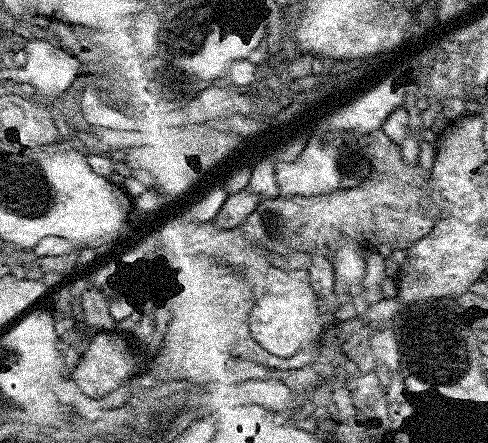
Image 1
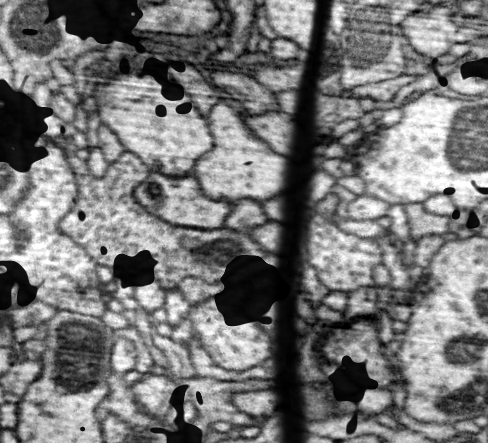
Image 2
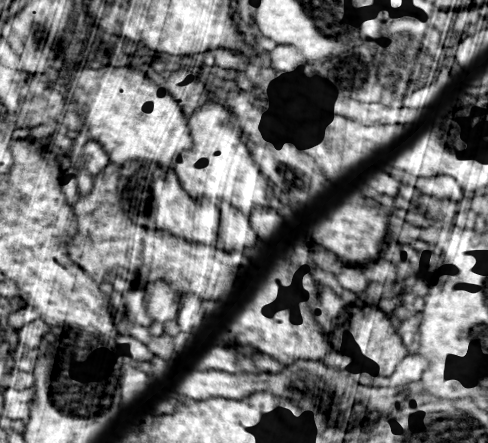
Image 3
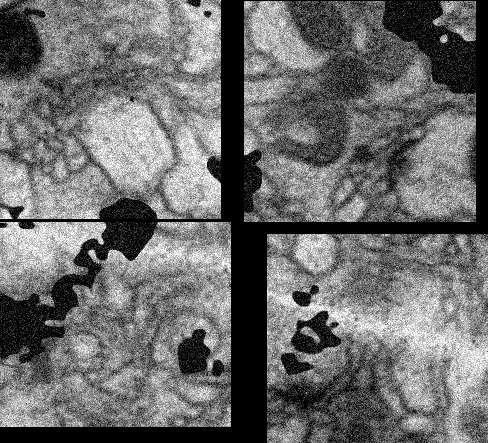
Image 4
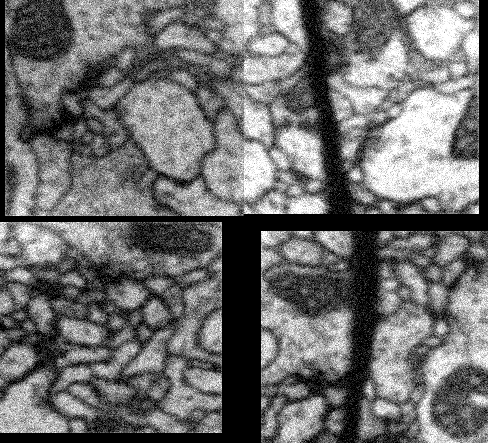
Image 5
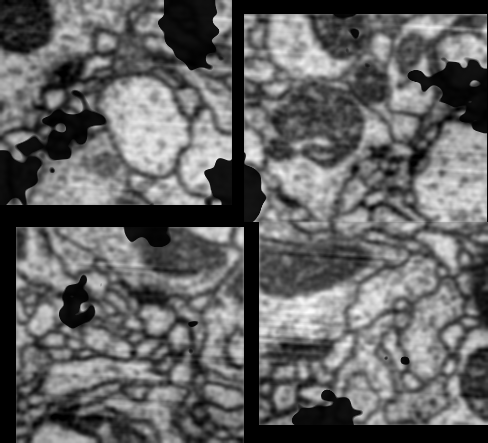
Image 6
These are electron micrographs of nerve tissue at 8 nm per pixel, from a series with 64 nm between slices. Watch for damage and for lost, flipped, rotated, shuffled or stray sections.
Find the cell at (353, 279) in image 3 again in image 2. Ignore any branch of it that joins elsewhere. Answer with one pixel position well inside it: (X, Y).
(337, 301)

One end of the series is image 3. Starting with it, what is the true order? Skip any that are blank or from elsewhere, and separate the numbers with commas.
3, 1, 2, 4, 5, 6

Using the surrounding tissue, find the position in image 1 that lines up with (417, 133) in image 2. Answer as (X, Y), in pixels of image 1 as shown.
(76, 183)

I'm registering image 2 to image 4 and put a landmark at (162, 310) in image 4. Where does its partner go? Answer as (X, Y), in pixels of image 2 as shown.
(195, 314)

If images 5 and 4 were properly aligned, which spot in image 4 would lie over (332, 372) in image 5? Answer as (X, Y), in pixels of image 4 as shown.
(308, 386)

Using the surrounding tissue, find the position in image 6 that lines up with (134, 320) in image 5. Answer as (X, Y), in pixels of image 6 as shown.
(164, 337)

